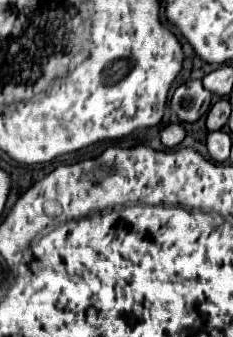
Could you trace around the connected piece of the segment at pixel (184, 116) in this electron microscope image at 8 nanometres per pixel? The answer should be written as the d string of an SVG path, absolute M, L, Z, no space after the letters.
M189 80L179 86L171 100L171 110L181 122L195 122L211 106L211 94L201 86L201 80Z

